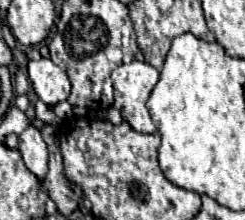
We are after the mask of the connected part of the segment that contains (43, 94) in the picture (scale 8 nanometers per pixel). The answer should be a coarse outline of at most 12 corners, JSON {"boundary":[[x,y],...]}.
{"boundary":[[50,59],[30,61],[28,77],[50,107],[68,99],[68,75]]}

